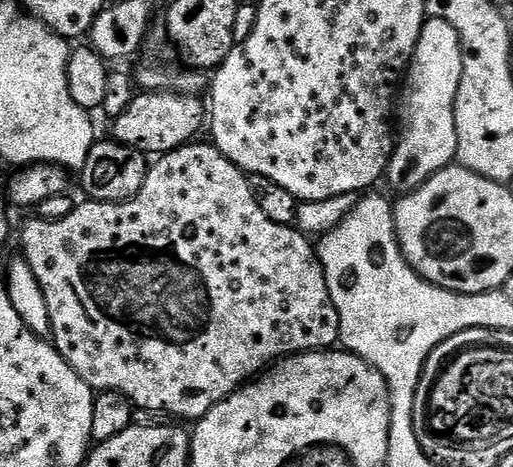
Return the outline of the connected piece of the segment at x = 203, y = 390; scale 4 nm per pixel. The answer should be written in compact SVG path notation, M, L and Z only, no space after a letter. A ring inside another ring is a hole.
M191 141L185 147L157 156L149 164L144 185L140 193L123 203L96 203L82 201L75 206L68 217L60 221L48 221L37 217L22 231L21 254L28 261L40 289L44 289L44 301L48 301L50 335L58 352L72 365L72 369L82 380L93 387L95 392L119 391L128 397L139 411L149 411L162 415L175 415L175 420L204 418L220 401L224 401L233 391L251 382L259 373L284 359L288 355L303 355L305 351L325 351L339 342L340 321L336 305L328 293L328 281L318 259L315 244L297 226L276 225L256 205L256 197L250 188L246 172L239 169L228 157L224 157L209 142Z

